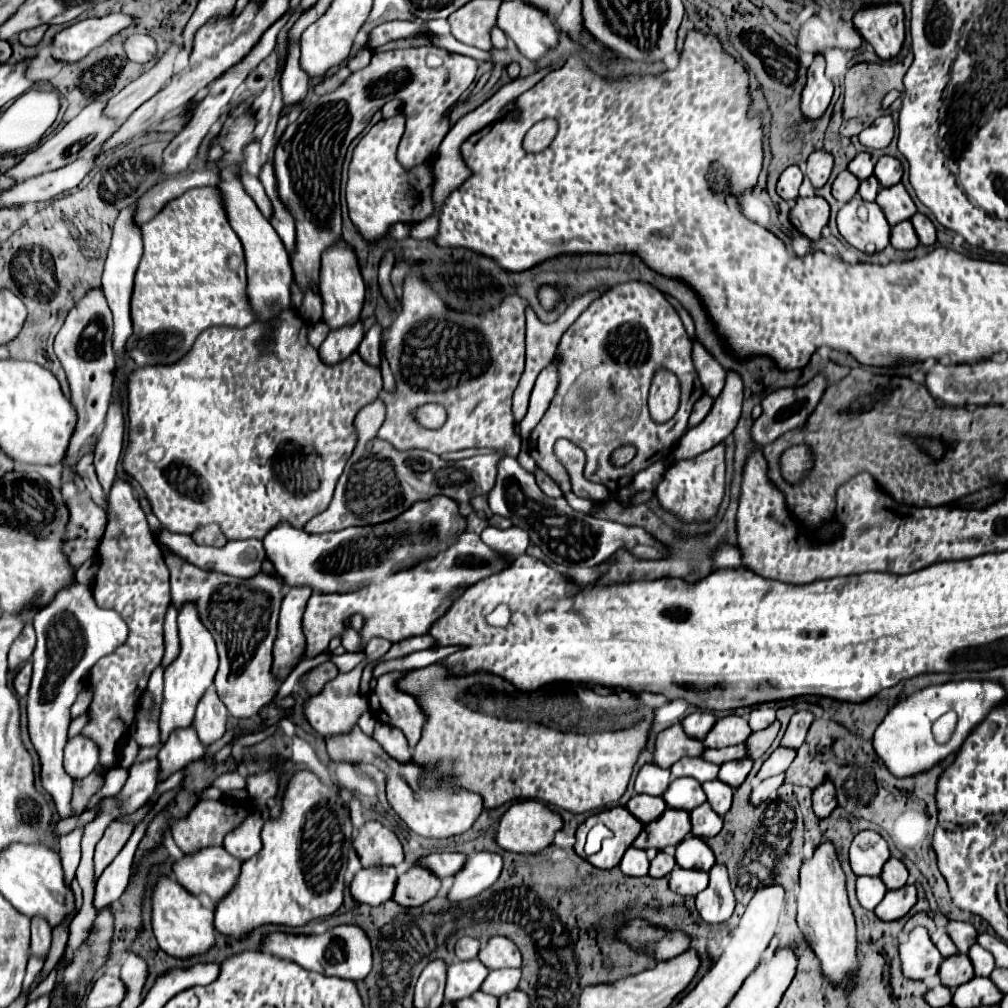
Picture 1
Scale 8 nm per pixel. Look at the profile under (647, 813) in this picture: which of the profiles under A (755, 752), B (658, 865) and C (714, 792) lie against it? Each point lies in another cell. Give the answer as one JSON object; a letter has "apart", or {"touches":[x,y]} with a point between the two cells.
{"A":"apart","B":"apart","C":"apart"}

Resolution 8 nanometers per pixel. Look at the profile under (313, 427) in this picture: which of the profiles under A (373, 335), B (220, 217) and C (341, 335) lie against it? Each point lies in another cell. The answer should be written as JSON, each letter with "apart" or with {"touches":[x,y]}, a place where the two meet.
{"A":{"touches":[365,360]},"B":{"touches":[194,343]},"C":{"touches":[335,362]}}

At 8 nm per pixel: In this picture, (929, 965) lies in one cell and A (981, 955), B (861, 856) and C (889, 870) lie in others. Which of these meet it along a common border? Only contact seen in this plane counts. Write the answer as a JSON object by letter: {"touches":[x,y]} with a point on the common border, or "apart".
{"A":"apart","B":"apart","C":"apart"}

